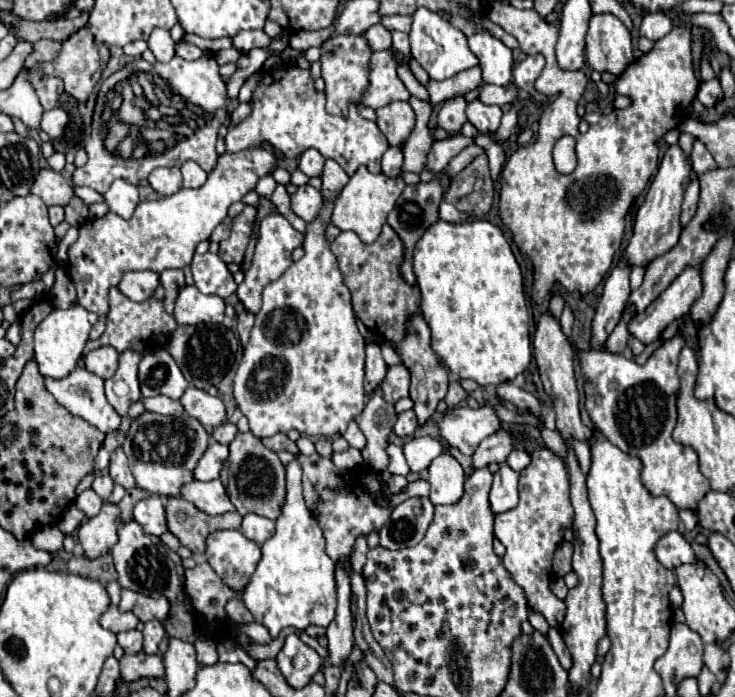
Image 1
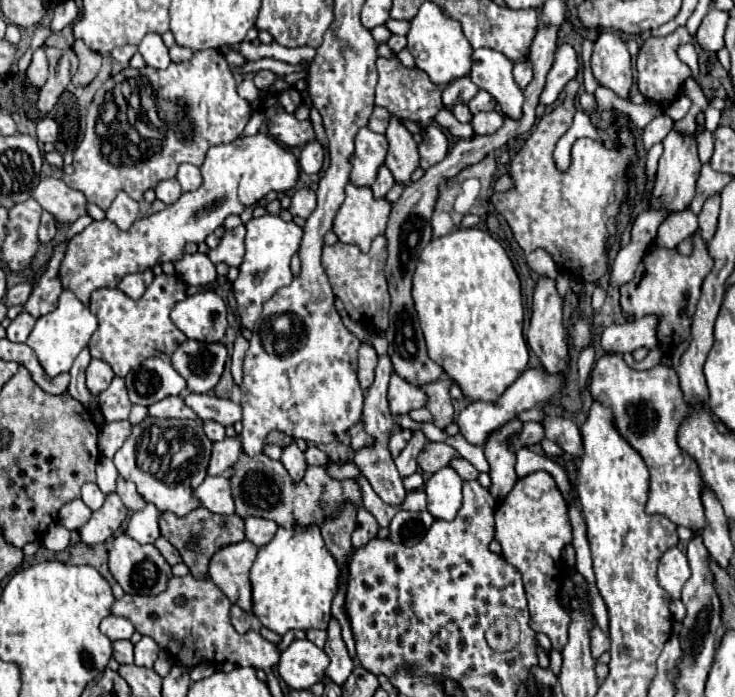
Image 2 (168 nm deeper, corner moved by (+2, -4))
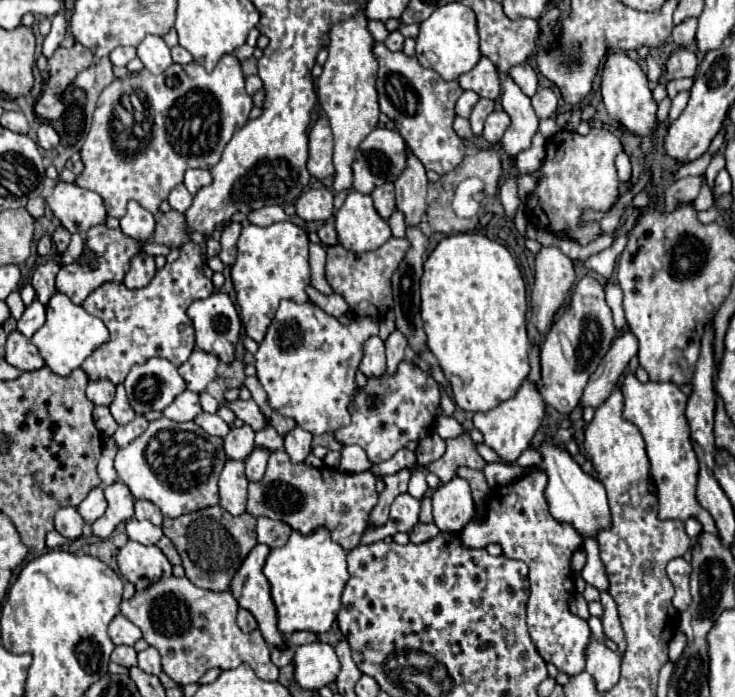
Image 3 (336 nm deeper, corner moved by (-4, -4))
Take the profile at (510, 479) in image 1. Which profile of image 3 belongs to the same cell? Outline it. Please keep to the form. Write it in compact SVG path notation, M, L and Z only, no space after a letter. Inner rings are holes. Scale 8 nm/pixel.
M533 347L529 359L531 359L531 373L523 381L517 395L487 413L475 413L475 417L473 417L473 425L483 433L485 445L491 447L505 463L515 463L519 459L519 455L531 445L531 439L533 439L535 431L539 429L543 415L545 415L545 403L535 385L539 379L539 347Z

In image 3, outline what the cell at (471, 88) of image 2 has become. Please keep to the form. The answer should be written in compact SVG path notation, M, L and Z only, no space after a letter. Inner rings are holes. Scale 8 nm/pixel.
M481 57L479 63L471 71L463 73L457 81L463 89L473 89L479 97L497 99L501 93L499 75L495 71L495 65L487 57Z

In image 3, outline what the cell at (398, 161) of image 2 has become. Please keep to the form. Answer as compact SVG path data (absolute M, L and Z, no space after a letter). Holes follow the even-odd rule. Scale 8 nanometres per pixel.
M407 149L407 165L399 179L395 181L395 195L397 195L397 209L405 213L405 221L415 225L425 215L425 195L427 195L427 175L423 163Z

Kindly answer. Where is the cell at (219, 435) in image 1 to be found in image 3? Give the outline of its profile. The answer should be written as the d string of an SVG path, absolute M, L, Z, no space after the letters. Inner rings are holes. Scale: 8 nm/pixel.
M201 413L201 415L197 415L195 423L197 423L205 433L209 433L209 435L217 435L217 437L221 437L221 439L225 439L225 435L229 433L227 423L225 423L219 415Z

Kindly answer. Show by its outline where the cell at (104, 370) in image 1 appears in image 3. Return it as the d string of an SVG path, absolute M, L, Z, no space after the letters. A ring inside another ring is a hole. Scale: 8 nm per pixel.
M95 379L95 381L89 381L87 385L87 397L95 405L109 405L113 401L113 391L115 391L115 385L109 379Z

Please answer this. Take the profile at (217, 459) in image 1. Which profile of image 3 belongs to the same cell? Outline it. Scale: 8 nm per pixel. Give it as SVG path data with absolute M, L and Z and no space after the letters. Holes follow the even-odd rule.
M249 425L243 427L235 427L229 431L229 435L225 437L225 455L227 459L235 459L235 461L245 461L249 451L253 449L253 437L255 431Z

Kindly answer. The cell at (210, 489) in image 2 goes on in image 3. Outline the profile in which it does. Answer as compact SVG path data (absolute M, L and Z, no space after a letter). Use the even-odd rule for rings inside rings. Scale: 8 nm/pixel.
M227 461L219 477L219 505L231 515L245 513L245 491L247 491L245 463Z

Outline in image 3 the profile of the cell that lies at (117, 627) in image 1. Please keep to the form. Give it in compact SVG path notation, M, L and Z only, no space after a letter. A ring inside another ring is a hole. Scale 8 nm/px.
M119 613L109 625L109 637L115 645L135 645L135 641L141 639L141 629Z

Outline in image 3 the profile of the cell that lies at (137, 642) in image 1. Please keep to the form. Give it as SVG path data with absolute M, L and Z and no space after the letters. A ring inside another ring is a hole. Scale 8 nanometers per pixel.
M119 645L115 647L115 651L111 653L111 661L113 663L119 663L123 667L133 667L137 665L137 653L133 647L127 647L127 645Z

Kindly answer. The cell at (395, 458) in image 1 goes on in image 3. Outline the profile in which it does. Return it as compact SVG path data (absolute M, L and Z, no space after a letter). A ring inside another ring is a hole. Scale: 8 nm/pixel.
M419 467L419 469L413 473L407 491L409 491L415 499L423 499L425 493L427 493L427 489L429 489L429 487L427 487L427 481L425 481L425 467Z

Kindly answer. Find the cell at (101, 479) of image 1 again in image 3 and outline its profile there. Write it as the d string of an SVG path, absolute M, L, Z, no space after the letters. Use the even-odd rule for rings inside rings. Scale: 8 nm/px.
M103 485L91 489L91 493L77 507L77 511L87 521L87 525L91 525L95 519L99 519L105 513L105 509L107 509L107 499L103 495Z

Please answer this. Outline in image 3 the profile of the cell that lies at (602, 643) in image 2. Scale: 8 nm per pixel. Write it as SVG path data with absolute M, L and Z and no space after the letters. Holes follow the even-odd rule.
M537 471L515 483L493 489L487 501L485 519L481 525L471 521L461 533L461 543L465 543L465 547L487 547L489 543L499 543L505 557L527 563L531 577L531 597L527 601L527 625L531 639L547 663L553 663L567 675L577 675L585 669L587 645L593 639L587 621L571 613L567 605L575 593L571 555L581 547L583 539L569 523L553 519L545 499L545 487L547 475Z

